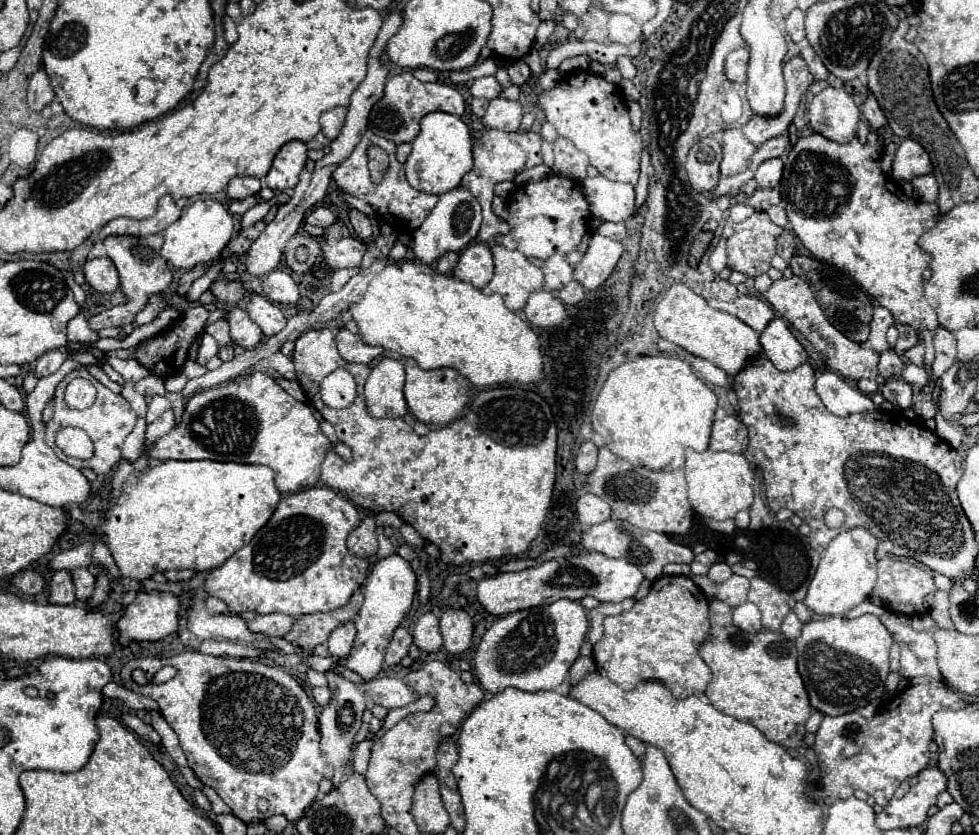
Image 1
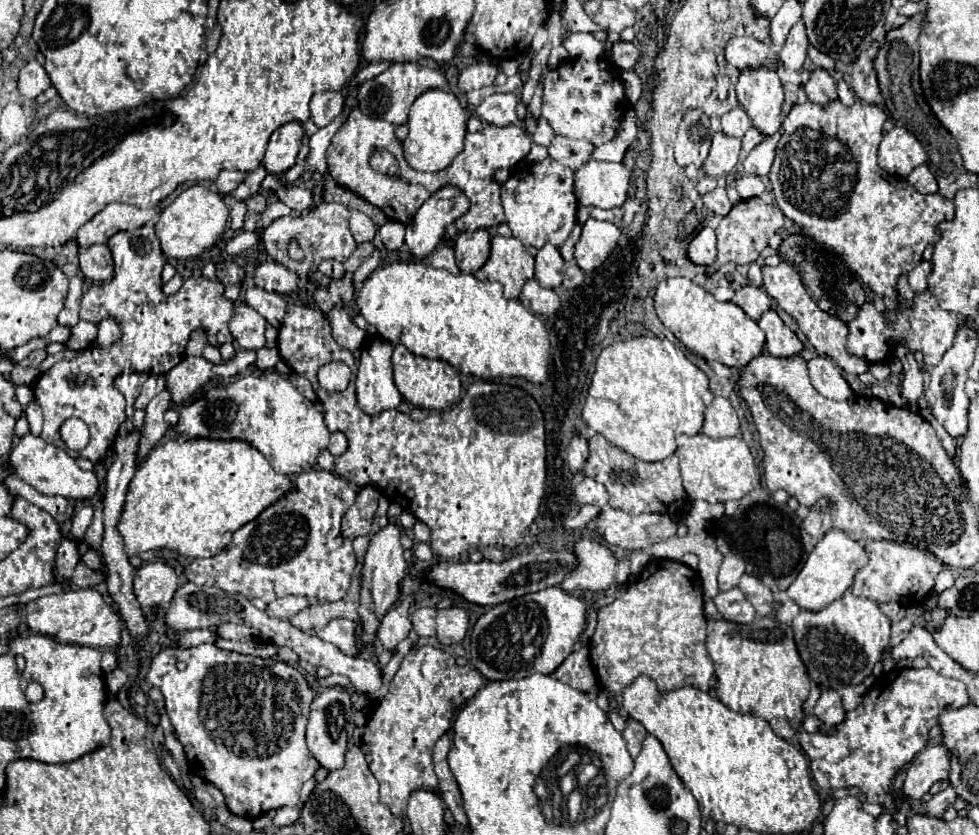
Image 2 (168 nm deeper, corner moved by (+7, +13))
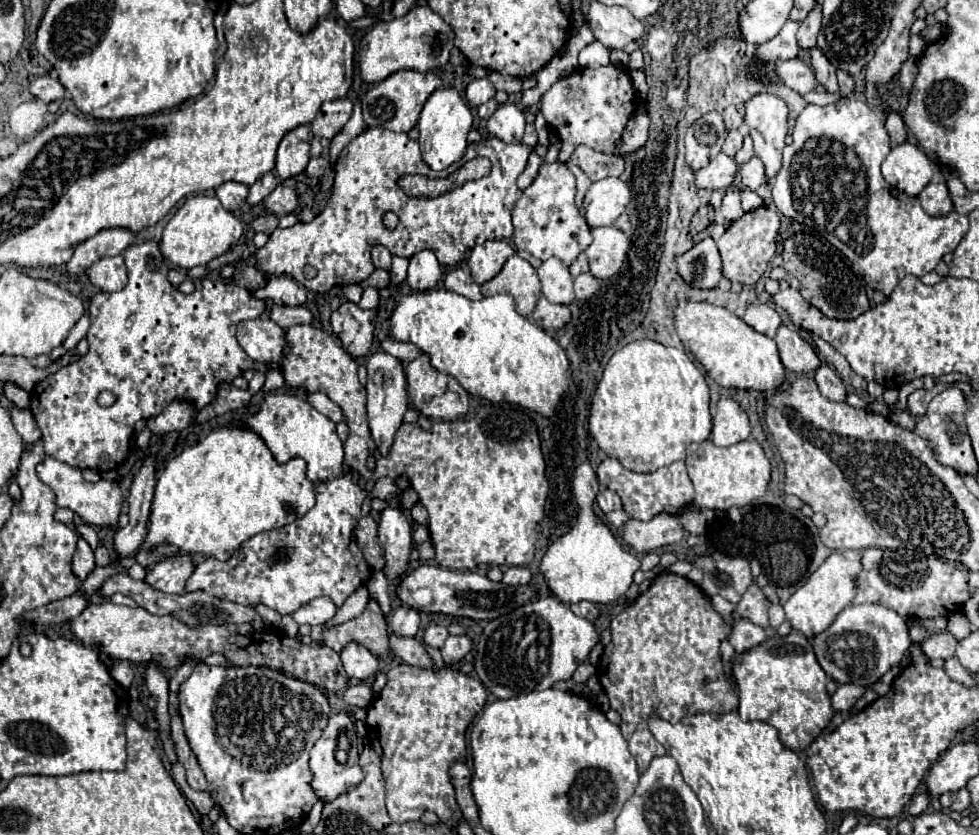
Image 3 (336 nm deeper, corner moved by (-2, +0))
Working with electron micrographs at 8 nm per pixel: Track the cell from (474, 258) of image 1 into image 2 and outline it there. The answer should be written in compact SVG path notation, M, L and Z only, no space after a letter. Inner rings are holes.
M488 230L476 232L460 232L456 238L456 264L462 272L474 274L482 268L490 254L490 240L492 236Z

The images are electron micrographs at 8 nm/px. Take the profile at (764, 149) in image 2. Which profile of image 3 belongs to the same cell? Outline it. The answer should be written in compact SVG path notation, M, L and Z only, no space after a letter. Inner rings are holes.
M751 157L747 163L739 167L739 177L745 187L755 191L759 185L765 183L765 167L761 165L759 157Z

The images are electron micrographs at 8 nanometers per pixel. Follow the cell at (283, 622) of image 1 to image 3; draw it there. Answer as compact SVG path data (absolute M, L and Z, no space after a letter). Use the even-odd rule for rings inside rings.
M319 597L319 599L313 599L311 603L303 605L301 609L297 609L293 613L293 619L299 625L309 623L311 627L315 627L315 625L321 625L321 623L331 621L335 613L337 613L337 605L329 597Z

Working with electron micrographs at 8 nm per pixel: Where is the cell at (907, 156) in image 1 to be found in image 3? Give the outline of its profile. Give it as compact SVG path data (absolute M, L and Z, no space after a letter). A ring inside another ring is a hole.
M911 143L893 147L881 169L891 187L911 197L919 195L933 177L933 163Z

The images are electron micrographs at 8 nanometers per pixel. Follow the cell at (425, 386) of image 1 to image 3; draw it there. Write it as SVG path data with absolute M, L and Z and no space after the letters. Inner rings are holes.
M421 353L415 361L411 361L405 367L405 377L407 377L409 399L425 417L435 421L453 421L469 411L469 393L453 377L443 375L435 367L431 367L427 353Z

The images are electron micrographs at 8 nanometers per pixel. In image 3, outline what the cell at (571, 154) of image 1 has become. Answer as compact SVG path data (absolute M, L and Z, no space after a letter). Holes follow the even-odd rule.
M579 145L573 151L569 163L581 167L591 181L599 181L599 179L605 179L605 177L611 177L611 175L619 177L623 173L623 169L625 169L623 157L597 153L597 151L593 151L593 149L585 147L585 145Z

